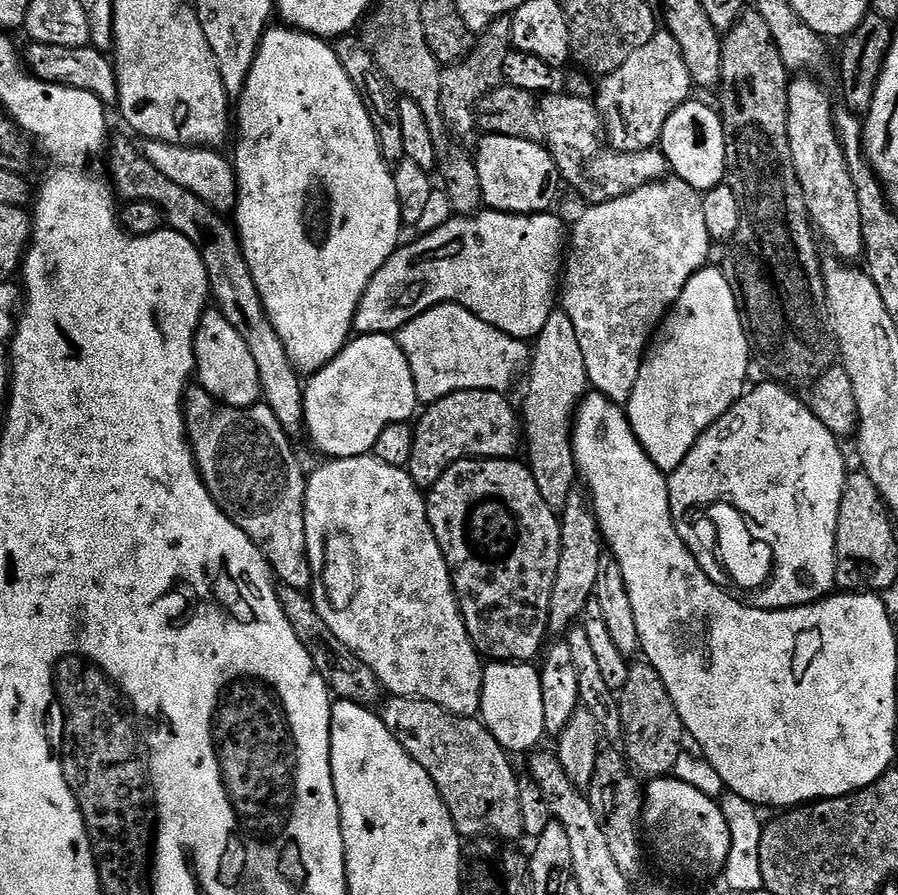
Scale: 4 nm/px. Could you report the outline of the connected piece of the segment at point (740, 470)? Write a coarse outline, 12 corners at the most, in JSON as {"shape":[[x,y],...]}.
{"shape":[[780,382],[745,391],[668,476],[756,520],[762,610],[837,591],[841,441]]}

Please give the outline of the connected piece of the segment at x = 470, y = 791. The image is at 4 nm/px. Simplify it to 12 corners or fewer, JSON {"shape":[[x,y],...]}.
{"shape":[[389,695],[380,721],[464,838],[524,836],[520,780],[479,719]]}

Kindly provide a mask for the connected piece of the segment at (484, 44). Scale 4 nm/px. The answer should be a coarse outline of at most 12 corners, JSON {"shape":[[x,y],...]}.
{"shape":[[511,15],[442,71],[440,109],[453,137],[477,131],[476,108],[504,84]]}

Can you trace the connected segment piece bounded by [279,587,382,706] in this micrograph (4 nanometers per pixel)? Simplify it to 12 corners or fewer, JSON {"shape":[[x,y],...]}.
{"shape":[[279,589],[298,642],[336,700],[379,705],[374,670],[334,638],[311,595]]}

